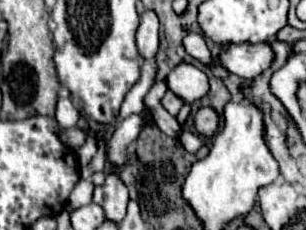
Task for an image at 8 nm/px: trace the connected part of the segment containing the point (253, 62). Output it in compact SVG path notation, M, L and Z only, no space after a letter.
M231 44L223 48L219 64L231 74L253 80L271 66L273 58L275 54L269 44Z

